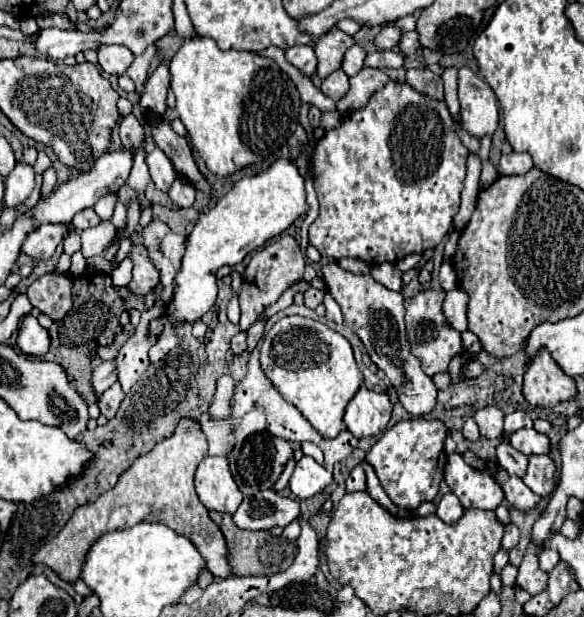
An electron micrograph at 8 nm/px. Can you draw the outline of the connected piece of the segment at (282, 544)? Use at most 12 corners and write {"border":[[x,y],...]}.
{"border":[[209,512],[227,540],[237,576],[267,576],[293,564],[297,546]]}

